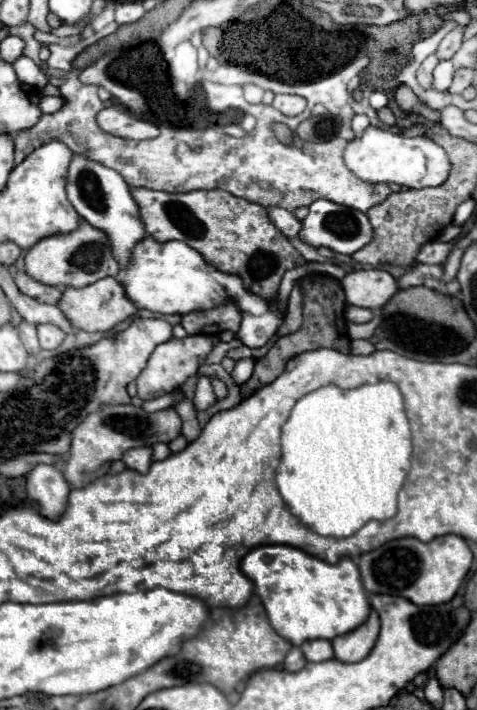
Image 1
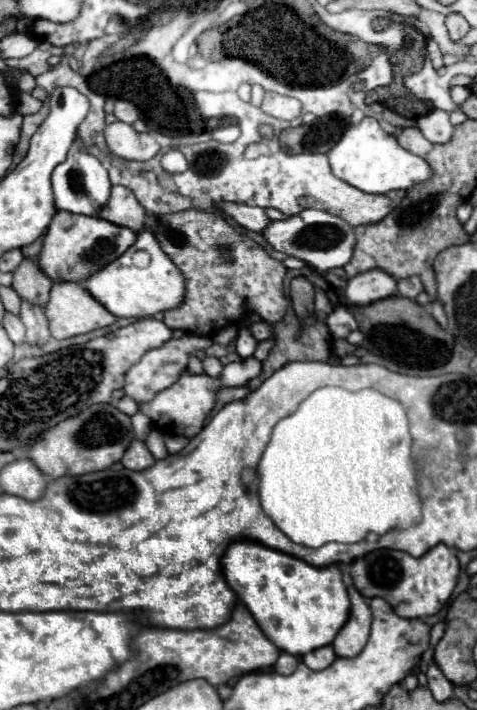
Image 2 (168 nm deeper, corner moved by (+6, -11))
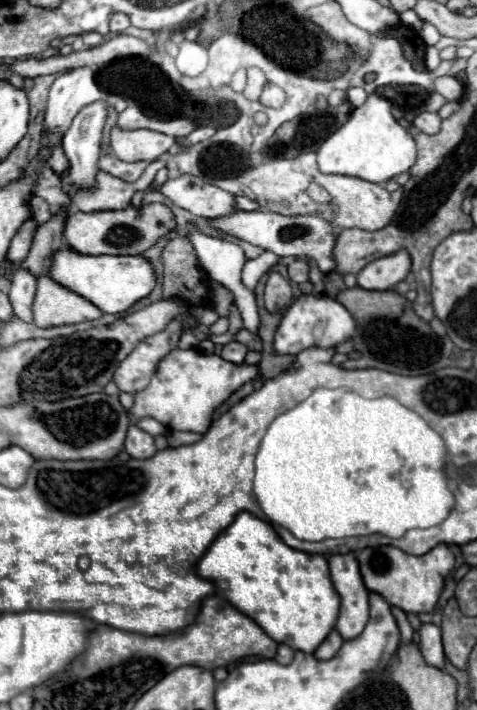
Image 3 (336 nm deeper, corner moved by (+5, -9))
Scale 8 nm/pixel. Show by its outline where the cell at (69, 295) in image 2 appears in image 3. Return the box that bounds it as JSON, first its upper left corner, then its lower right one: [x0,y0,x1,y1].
[34,275,102,327]

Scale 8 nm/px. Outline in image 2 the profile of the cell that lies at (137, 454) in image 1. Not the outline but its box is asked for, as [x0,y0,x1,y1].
[121,439,155,471]

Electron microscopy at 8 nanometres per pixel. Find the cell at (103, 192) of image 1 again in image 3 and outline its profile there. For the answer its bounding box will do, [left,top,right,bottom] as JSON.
[60,101,108,197]

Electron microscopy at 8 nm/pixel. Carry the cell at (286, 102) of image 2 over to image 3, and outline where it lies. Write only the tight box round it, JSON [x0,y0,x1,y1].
[260,85,286,109]

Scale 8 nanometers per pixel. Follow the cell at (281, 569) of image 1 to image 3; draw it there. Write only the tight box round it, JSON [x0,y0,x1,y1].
[196,511,340,653]

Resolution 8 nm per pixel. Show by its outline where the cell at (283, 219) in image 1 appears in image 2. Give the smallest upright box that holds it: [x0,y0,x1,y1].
[217,201,269,233]

